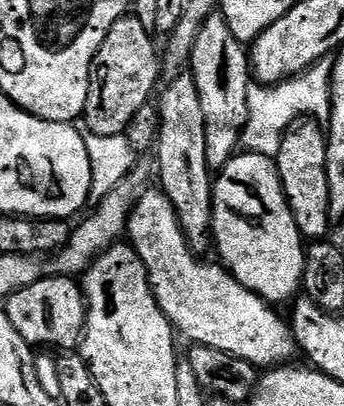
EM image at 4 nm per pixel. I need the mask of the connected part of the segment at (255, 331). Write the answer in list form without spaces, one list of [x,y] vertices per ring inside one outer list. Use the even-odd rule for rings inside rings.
[[[150,190],[144,191],[142,195],[136,199],[135,208],[131,212],[130,218],[128,218],[126,235],[129,237],[129,243],[134,248],[135,253],[141,258],[141,262],[147,267],[147,275],[151,278],[151,288],[155,291],[155,297],[157,302],[161,306],[161,310],[167,316],[167,320],[172,324],[180,333],[183,332],[191,339],[192,345],[204,344],[205,346],[213,346],[213,350],[225,350],[229,354],[233,354],[237,358],[245,358],[245,362],[255,365],[260,370],[270,370],[276,366],[283,366],[288,363],[287,360],[291,355],[296,355],[297,345],[295,343],[294,335],[289,327],[288,321],[283,320],[278,316],[276,309],[272,305],[268,304],[267,301],[262,300],[256,292],[250,292],[245,286],[241,286],[241,282],[237,282],[234,276],[231,275],[230,271],[222,263],[214,262],[215,264],[203,264],[204,262],[200,257],[196,256],[191,251],[190,246],[187,245],[187,239],[183,233],[183,227],[179,224],[177,214],[173,210],[173,202],[169,200],[166,194],[161,190],[154,190],[155,192],[149,192]]]

